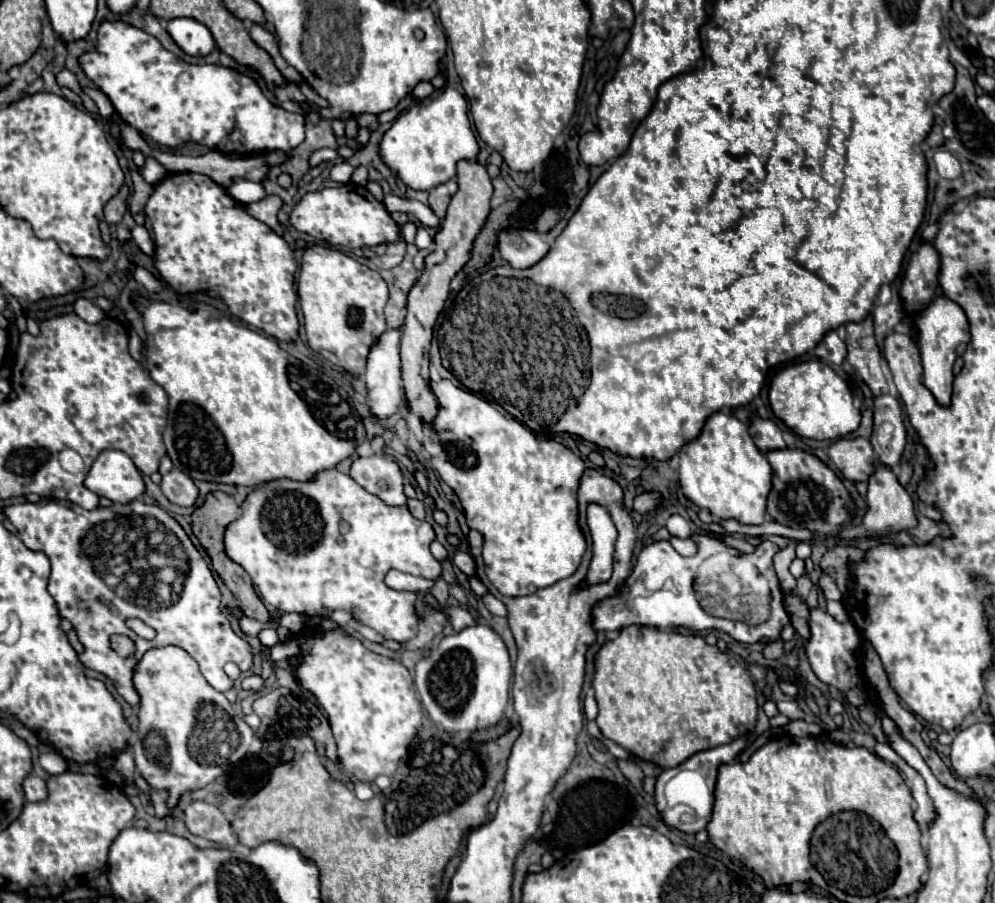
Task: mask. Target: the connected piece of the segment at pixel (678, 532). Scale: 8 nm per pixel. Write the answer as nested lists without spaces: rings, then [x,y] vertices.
[[[672,514],[672,516],[668,518],[668,522],[666,522],[666,528],[668,528],[668,532],[670,532],[672,536],[682,538],[682,540],[684,540],[684,538],[690,538],[690,534],[692,534],[688,520],[682,518],[680,514]]]

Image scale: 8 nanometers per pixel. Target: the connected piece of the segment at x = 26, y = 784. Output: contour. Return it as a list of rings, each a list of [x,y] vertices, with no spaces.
[[[34,774],[26,776],[26,780],[22,782],[22,788],[28,802],[40,802],[42,798],[46,798],[46,782]]]

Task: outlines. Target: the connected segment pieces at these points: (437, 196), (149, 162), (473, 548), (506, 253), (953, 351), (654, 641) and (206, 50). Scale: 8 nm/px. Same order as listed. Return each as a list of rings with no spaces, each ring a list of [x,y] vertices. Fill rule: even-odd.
[[[448,180],[448,182],[444,182],[444,184],[440,184],[440,186],[436,186],[436,188],[430,190],[430,208],[440,218],[440,222],[444,220],[448,202],[456,194],[456,190],[458,190],[456,180]]]
[[[146,158],[144,168],[141,170],[141,175],[150,184],[156,184],[156,182],[162,180],[163,175],[162,170],[154,170],[154,162],[153,158]]]
[[[476,530],[468,532],[468,544],[470,544],[470,552],[474,556],[474,560],[480,564],[480,548],[482,548],[482,534],[478,534]]]
[[[512,228],[498,234],[498,252],[512,268],[530,268],[538,264],[550,246],[536,230]]]
[[[940,296],[934,302],[930,302],[928,310],[916,314],[914,324],[916,324],[916,332],[918,332],[916,342],[920,348],[920,358],[922,358],[922,368],[924,368],[922,384],[932,392],[932,396],[936,398],[936,402],[940,406],[948,408],[950,398],[952,398],[952,382],[954,382],[952,364],[966,350],[966,344],[970,342],[966,314],[956,302],[950,302],[946,296]]]
[[[628,626],[618,638],[608,640],[596,656],[596,676],[592,682],[598,702],[598,726],[602,734],[636,758],[648,760],[660,768],[674,768],[696,752],[730,744],[742,734],[752,734],[758,716],[756,686],[748,670],[704,642],[696,634],[664,632],[648,626]]]
[[[174,18],[168,22],[168,34],[190,56],[208,56],[216,42],[210,30],[194,18]]]

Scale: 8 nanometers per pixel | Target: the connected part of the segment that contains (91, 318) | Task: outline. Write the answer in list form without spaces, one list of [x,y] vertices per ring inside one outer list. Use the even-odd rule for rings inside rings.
[[[78,298],[76,304],[74,304],[74,312],[86,320],[88,324],[98,324],[102,318],[106,318],[106,312],[102,308],[98,308],[96,304],[92,304],[90,300],[86,298]]]

